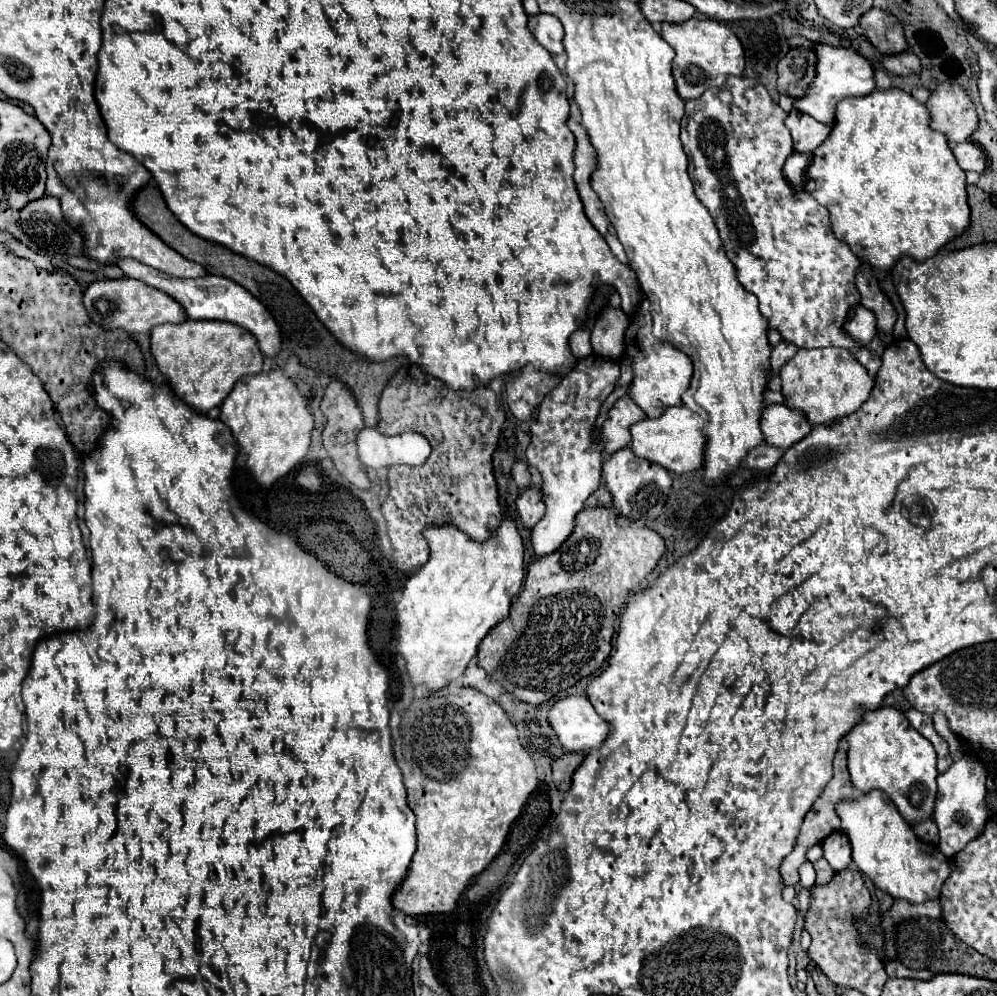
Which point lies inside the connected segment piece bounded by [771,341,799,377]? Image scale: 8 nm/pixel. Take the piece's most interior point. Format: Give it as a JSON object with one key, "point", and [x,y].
{"point":[783,351]}

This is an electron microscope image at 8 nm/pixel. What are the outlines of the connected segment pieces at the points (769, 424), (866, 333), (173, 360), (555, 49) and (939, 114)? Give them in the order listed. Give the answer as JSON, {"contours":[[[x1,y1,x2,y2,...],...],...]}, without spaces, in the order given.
{"contours":[[[767,405,763,409,761,429,769,445,789,449,789,445,805,439,813,425,799,409,789,409,787,405]],[[857,305,853,311,853,315,849,315,847,323,845,323,845,331,847,335,857,341,859,345,867,345,873,341,873,337,877,335,877,327,875,327,875,315,865,309,863,305]],[[183,321,179,325,159,325,151,331,151,353,157,361,159,371,165,375,171,391,199,413,207,413,209,409,219,407,239,377,261,373,263,367,263,355,257,347,255,337,243,327,223,321]],[[537,13,529,17,529,31,549,53,563,53,565,31,561,29,561,21,557,21,551,13]],[[939,85,927,101,931,129,947,137,949,143,961,143,977,127,977,113,971,97,959,85]]]}

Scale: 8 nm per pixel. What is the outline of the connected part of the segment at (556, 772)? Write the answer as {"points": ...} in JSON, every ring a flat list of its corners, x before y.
{"points":[[565,753,563,757,553,761,553,781,561,791,571,789,571,779,581,761,585,759,583,753]]}

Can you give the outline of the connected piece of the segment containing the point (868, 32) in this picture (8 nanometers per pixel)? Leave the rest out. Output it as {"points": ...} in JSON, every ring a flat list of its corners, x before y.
{"points":[[873,7,871,11,867,11,859,25,863,27,863,35,885,55,885,53,905,53,905,49,909,49,905,37,903,37,903,29,901,23,897,21,897,17,893,17,887,11,881,11,877,7]]}

